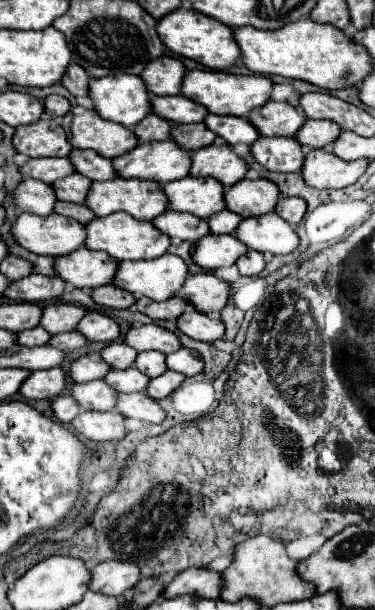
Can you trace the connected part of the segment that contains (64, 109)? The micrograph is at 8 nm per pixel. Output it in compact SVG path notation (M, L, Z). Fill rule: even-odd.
M47 96L45 98L45 102L43 102L43 106L45 106L45 114L47 114L47 110L49 110L49 116L51 118L57 118L57 116L65 116L67 112L69 112L69 102L63 98L63 96Z

